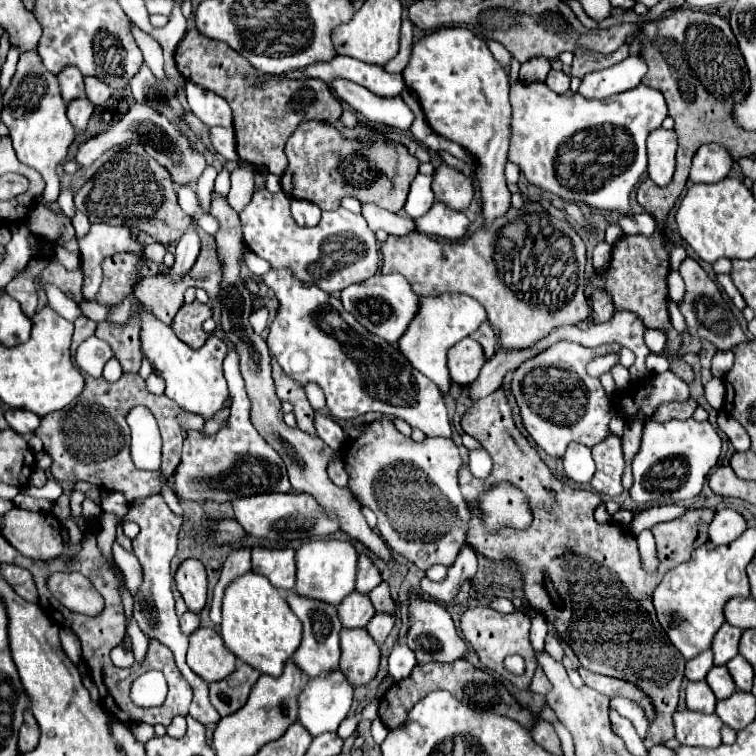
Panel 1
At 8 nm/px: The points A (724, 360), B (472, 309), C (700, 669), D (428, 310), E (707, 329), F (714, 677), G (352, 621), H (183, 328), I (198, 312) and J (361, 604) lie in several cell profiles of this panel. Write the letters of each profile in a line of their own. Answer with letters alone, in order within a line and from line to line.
A
B D
C
E
F
G J
H I

